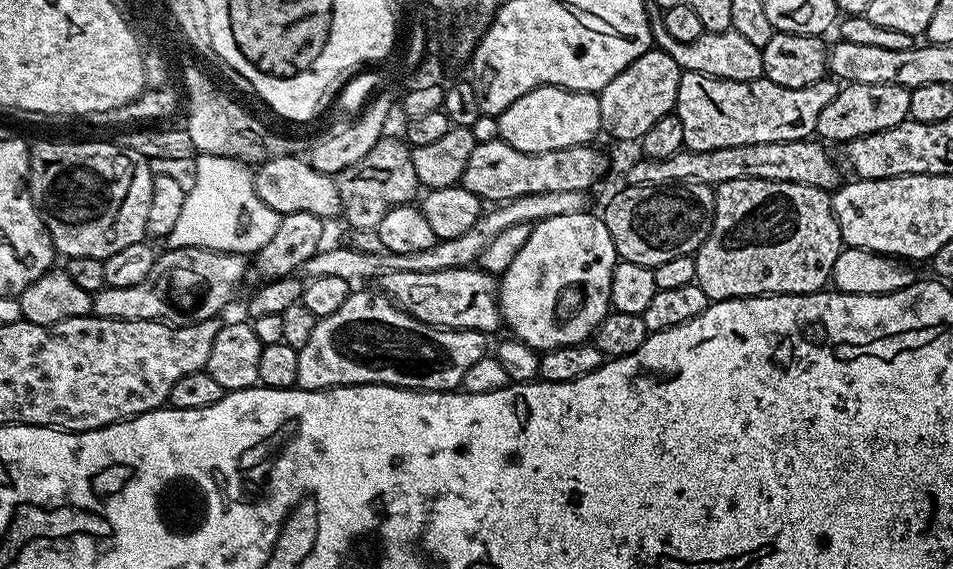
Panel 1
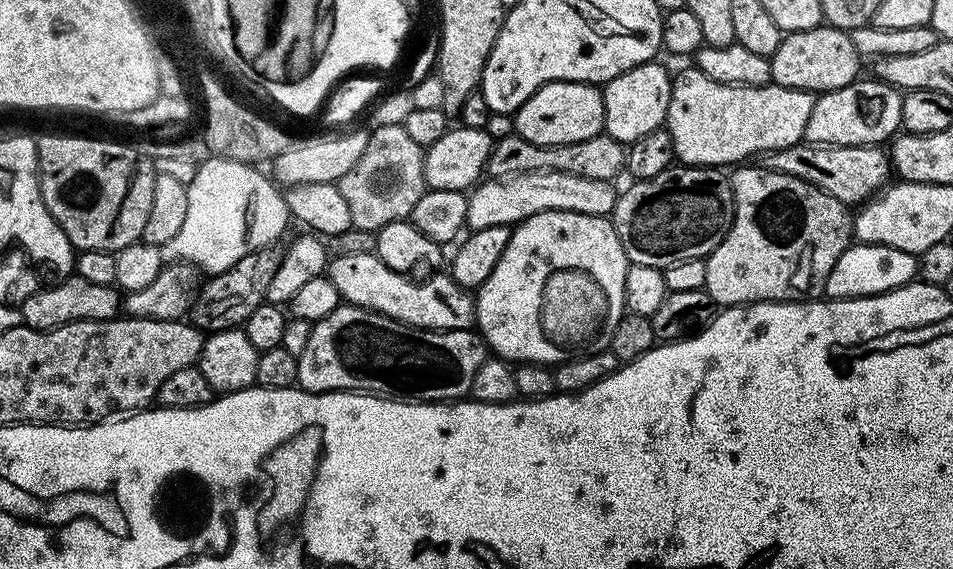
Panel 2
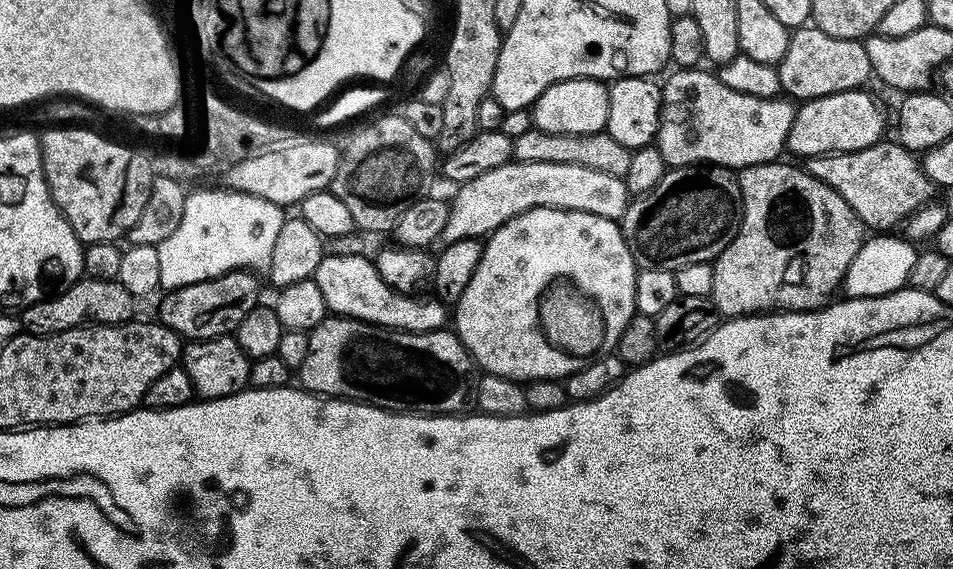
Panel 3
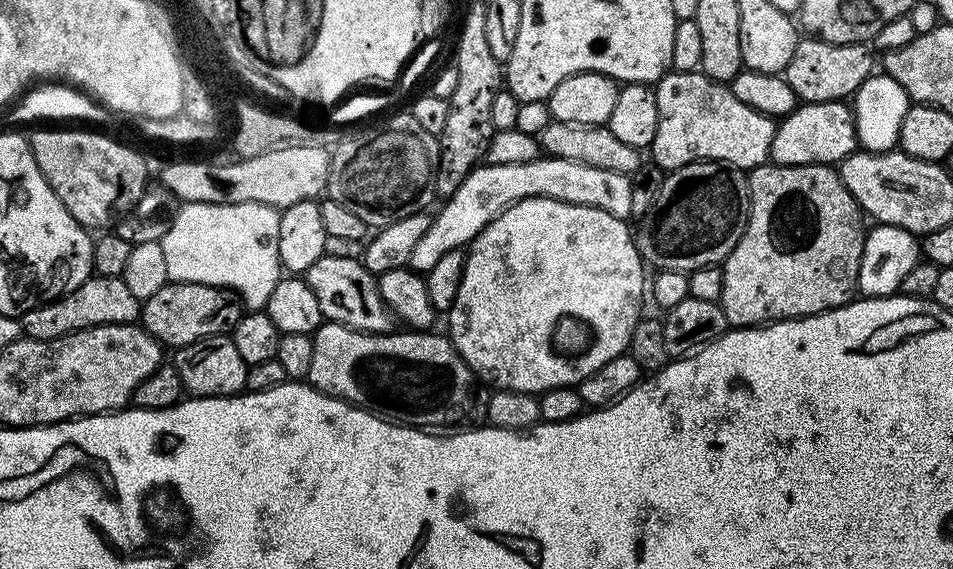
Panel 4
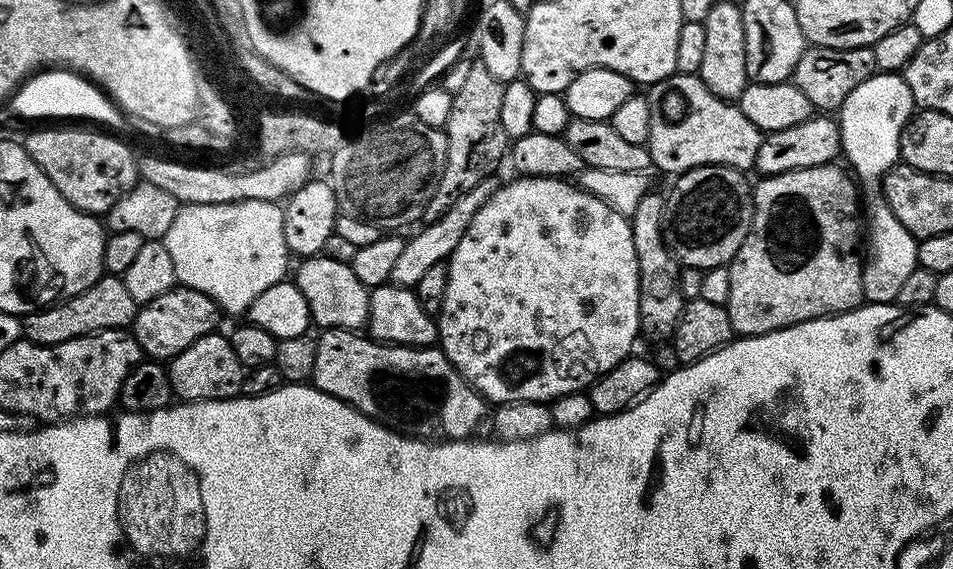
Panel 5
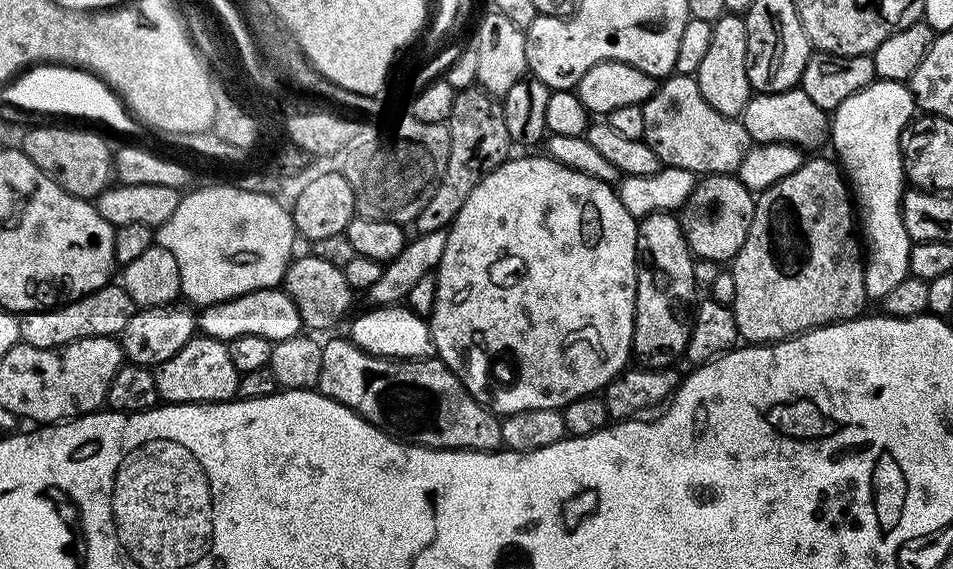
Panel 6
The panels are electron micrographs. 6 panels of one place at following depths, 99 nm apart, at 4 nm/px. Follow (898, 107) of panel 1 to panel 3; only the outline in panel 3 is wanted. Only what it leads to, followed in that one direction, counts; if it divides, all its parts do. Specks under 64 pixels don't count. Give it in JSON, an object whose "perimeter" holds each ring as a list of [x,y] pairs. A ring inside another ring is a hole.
{"perimeter":[[[855,88],[846,90],[842,94],[826,94],[826,98],[814,98],[805,100],[797,107],[796,117],[790,126],[790,134],[786,145],[787,151],[796,156],[807,158],[809,156],[821,156],[831,152],[857,152],[866,146],[874,146],[881,143],[884,132],[884,112],[880,104],[868,93],[868,90]]]}

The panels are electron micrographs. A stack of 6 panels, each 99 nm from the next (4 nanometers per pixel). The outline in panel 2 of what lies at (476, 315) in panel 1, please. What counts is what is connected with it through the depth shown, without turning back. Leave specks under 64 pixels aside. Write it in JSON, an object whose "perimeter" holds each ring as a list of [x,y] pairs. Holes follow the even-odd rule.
{"perimeter":[[[375,252],[333,255],[328,261],[326,275],[330,282],[334,282],[343,303],[377,312],[391,320],[408,324],[411,328],[428,328],[431,332],[452,332],[456,328],[471,329],[476,319],[476,302],[473,293],[469,289],[458,286],[458,282],[454,282],[451,275],[437,274],[426,280],[413,280],[411,276],[403,276],[390,270],[390,266],[386,266],[386,262],[382,262],[382,258],[378,258]]]}

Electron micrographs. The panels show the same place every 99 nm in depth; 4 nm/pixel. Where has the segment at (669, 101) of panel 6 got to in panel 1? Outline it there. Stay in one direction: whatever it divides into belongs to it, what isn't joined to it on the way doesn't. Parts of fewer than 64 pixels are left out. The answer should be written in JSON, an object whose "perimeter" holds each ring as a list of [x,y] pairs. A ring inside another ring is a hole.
{"perimeter":[[[684,72],[680,77],[674,111],[678,118],[682,118],[684,147],[690,150],[722,150],[722,146],[754,146],[754,142],[794,142],[809,139],[815,133],[818,117],[830,102],[834,102],[837,91],[837,81],[832,78],[819,80],[810,86],[787,88],[763,78],[734,82],[697,72]]]}

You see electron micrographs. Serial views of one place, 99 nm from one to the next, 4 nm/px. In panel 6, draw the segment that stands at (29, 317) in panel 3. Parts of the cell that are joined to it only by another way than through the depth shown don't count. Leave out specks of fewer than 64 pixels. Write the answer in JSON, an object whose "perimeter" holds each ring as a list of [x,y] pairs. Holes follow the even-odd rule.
{"perimeter":[[[110,282],[98,290],[55,308],[43,308],[37,312],[21,312],[20,338],[23,343],[39,348],[61,348],[82,338],[99,336],[119,337],[136,313],[136,303],[130,294],[126,294],[123,283]]]}

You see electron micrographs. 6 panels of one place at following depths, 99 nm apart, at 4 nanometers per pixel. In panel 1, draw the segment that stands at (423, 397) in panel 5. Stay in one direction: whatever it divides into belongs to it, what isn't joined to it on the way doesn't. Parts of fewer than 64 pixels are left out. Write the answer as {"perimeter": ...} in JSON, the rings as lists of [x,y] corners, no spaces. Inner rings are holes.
{"perimeter":[[[353,290],[334,314],[317,319],[306,346],[298,349],[298,385],[307,392],[342,388],[346,384],[389,384],[421,392],[450,392],[463,385],[466,370],[489,351],[488,340],[485,333],[469,328],[435,328],[418,322],[379,291]]]}

